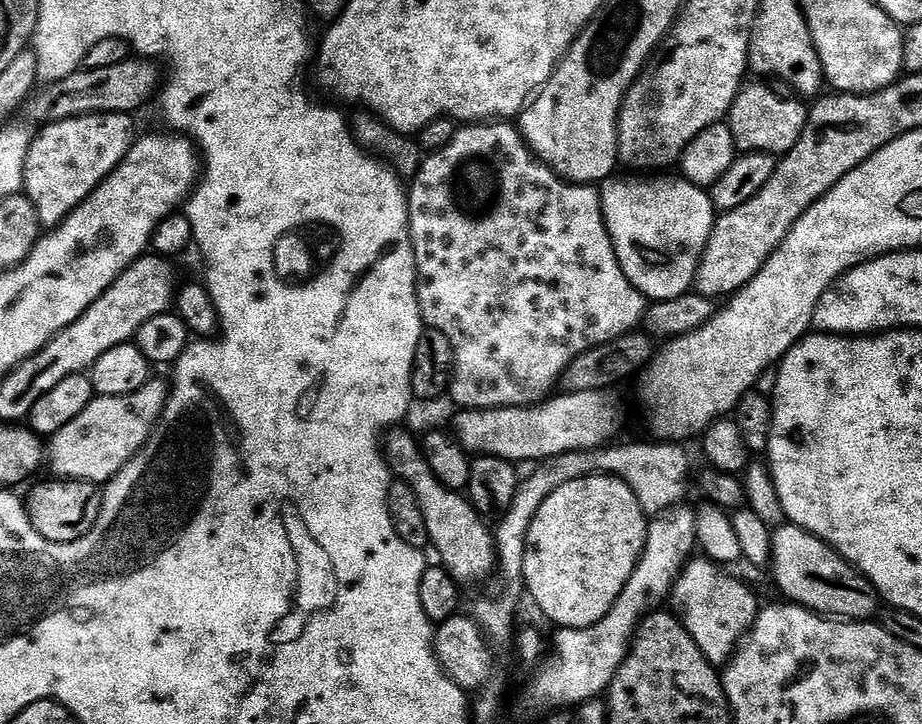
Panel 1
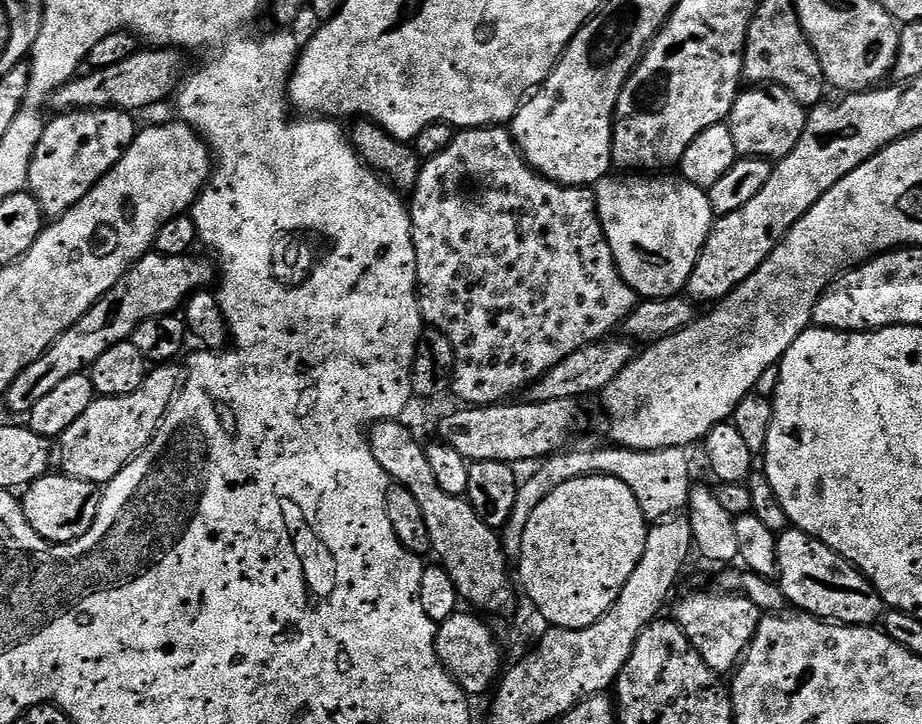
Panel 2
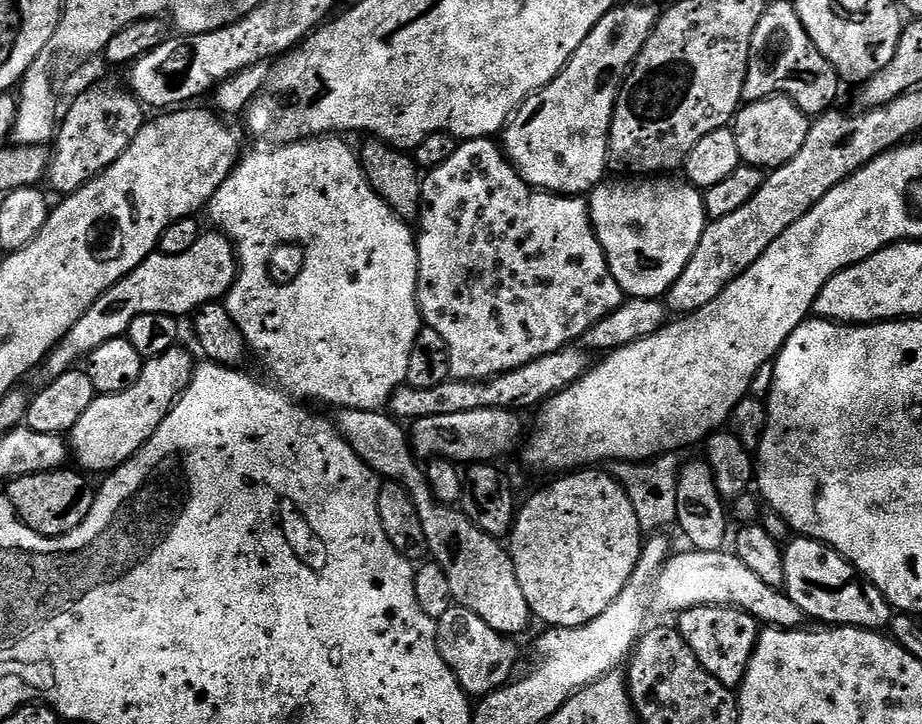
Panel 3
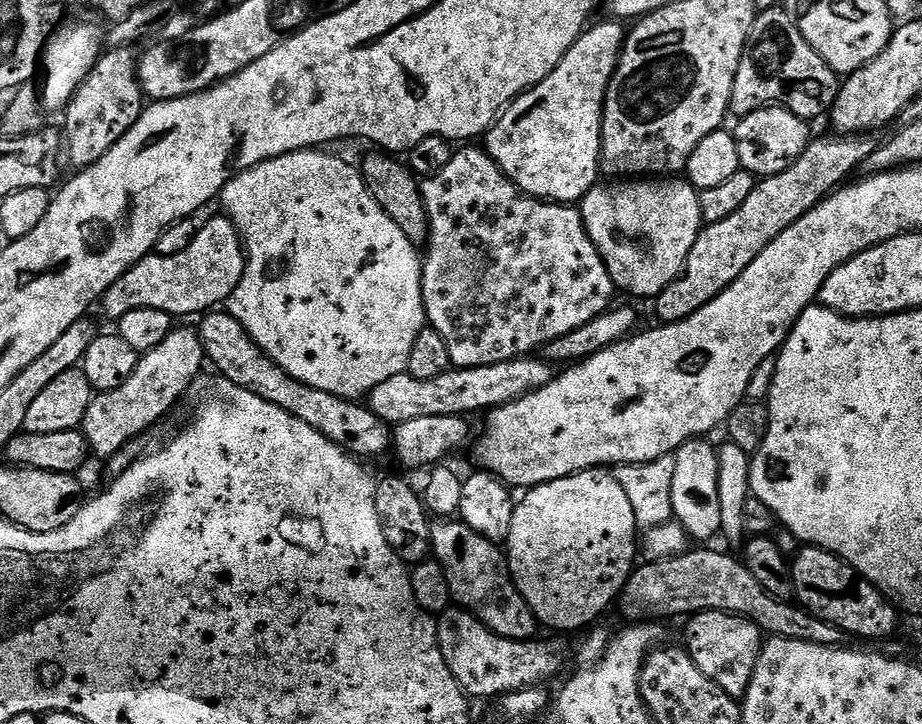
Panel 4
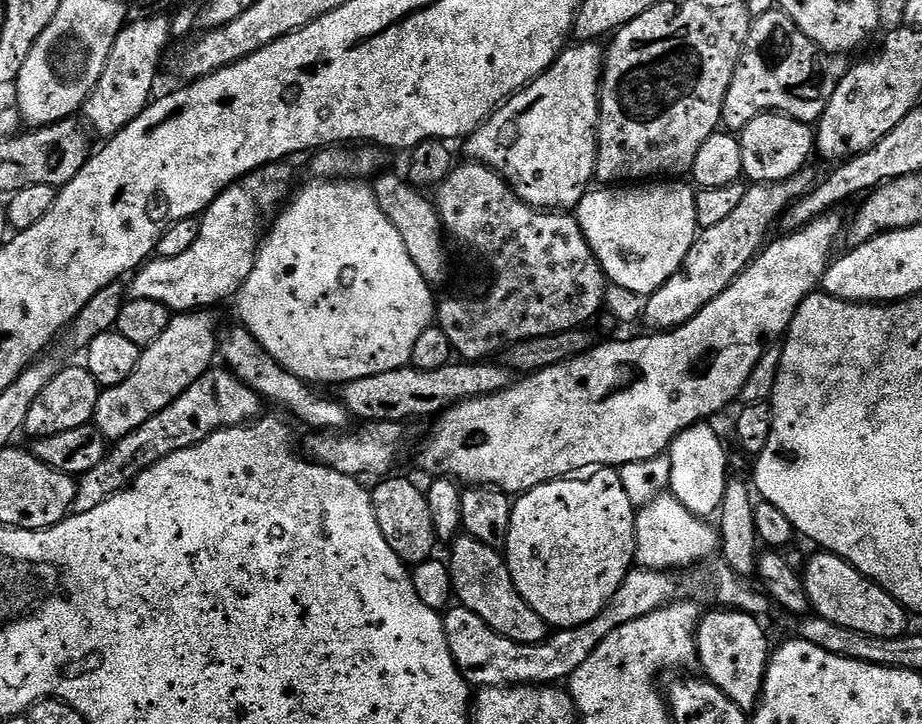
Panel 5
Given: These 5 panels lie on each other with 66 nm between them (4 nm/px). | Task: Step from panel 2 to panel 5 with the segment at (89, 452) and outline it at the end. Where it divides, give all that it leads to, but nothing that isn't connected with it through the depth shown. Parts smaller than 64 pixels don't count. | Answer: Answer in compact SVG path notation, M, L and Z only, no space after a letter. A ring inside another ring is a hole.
M208 310L173 315L162 335L141 351L134 374L130 374L126 382L101 391L94 423L105 441L115 442L138 430L142 422L154 418L158 410L166 410L174 398L178 398L213 367L218 356L218 327L212 315Z

